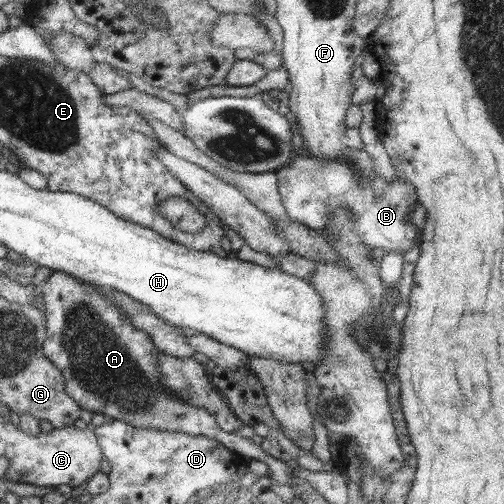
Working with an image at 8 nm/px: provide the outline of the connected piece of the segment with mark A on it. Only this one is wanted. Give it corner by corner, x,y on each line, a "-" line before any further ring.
53,270
39,287
45,306
44,324
47,326
43,354
49,356
57,368
61,368
61,377
65,376
64,392
69,392
73,401
77,400
77,405
81,404
80,409
125,421
135,428
205,436
226,449
241,453
245,459
267,465
267,477
275,484
291,484
293,471
282,461
263,452
260,445
235,433
223,432
213,416
204,409
182,404
160,392
158,384
161,379
156,368
159,352
147,333
135,329
127,316
123,316
117,306
103,296
103,292
97,292
101,287
57,270

